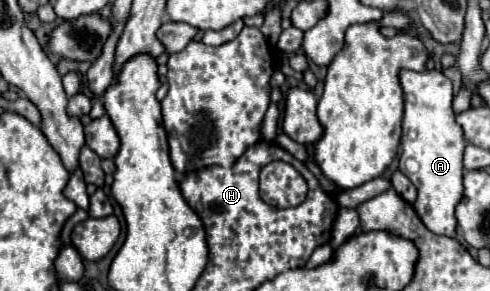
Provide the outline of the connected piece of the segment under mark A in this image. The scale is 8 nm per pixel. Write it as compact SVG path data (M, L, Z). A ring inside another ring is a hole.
M400 70L400 84L404 90L400 172L418 188L414 210L426 228L452 238L458 226L454 208L462 196L462 154L466 146L452 112L452 82L442 70Z

